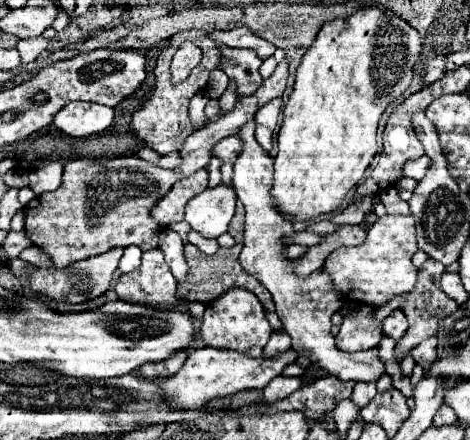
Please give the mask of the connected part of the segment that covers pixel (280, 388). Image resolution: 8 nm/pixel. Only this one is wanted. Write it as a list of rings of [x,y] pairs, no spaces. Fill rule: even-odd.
[[[280,375],[280,377],[272,379],[272,381],[266,385],[262,401],[264,401],[264,403],[274,403],[274,401],[278,401],[278,399],[286,399],[286,397],[292,395],[296,389],[300,389],[300,385],[302,385],[302,377],[284,377],[284,375]]]

